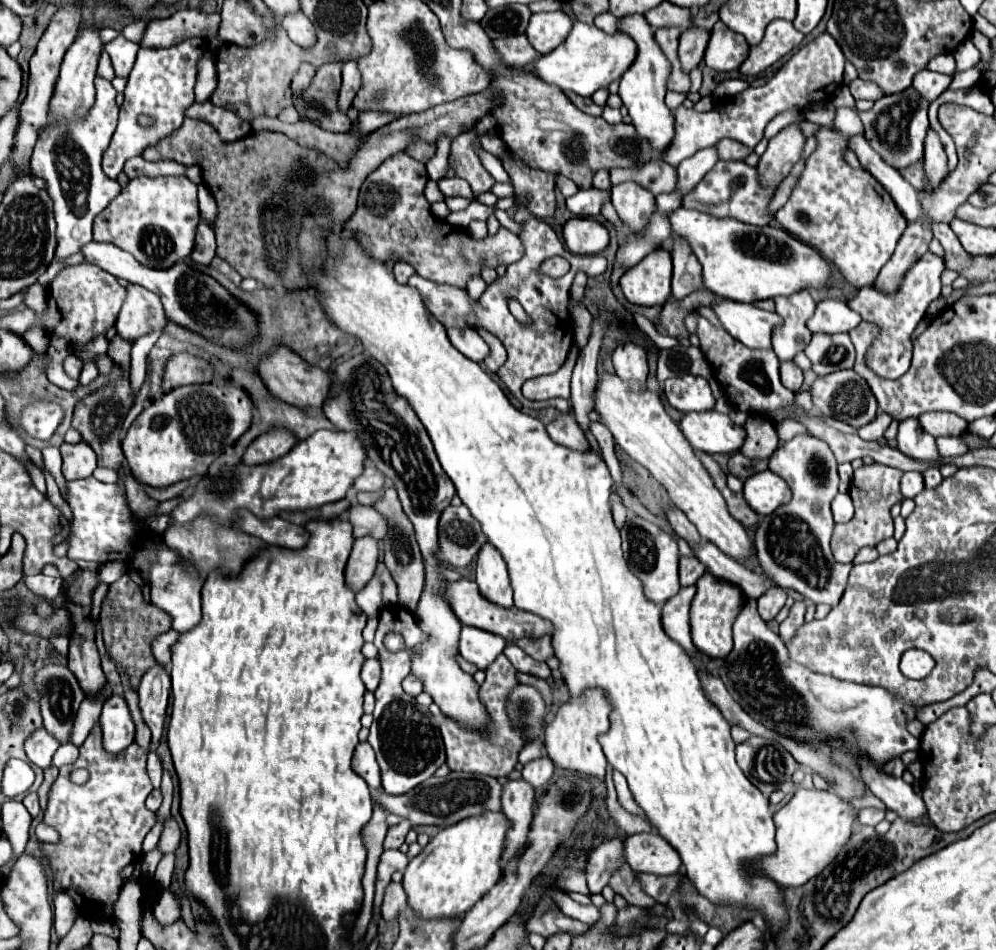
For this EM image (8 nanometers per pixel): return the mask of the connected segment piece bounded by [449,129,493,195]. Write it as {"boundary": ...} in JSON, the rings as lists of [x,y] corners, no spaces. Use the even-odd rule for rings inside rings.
{"boundary":[[[471,129],[453,139],[451,153],[449,153],[449,163],[455,175],[465,179],[471,185],[475,195],[485,193],[493,187],[493,177],[487,173],[487,169],[483,167],[475,151],[475,147],[479,145],[481,145],[481,135],[475,129]]]}

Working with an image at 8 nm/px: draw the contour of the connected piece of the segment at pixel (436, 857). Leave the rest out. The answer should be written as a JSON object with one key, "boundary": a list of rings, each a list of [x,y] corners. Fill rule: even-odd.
{"boundary":[[[485,813],[483,817],[471,817],[459,825],[441,829],[427,847],[409,861],[403,877],[403,889],[407,893],[407,905],[421,919],[459,919],[463,917],[493,885],[497,885],[499,873],[499,853],[503,851],[503,837],[507,831],[507,819],[503,813]]]}

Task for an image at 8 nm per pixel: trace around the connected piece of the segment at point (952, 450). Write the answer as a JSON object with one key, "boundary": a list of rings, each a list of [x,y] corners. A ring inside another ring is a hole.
{"boundary":[[[937,437],[937,449],[941,457],[951,457],[951,455],[963,455],[969,451],[965,443],[959,443],[959,437]]]}

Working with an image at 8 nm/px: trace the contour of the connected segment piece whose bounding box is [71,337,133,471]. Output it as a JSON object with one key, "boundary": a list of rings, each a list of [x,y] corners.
{"boundary":[[[113,337],[109,341],[109,357],[123,367],[123,379],[117,381],[117,383],[111,383],[91,395],[87,395],[83,401],[77,403],[75,407],[75,415],[73,415],[73,423],[71,427],[75,431],[81,433],[83,441],[91,445],[91,449],[97,453],[97,461],[99,461],[99,467],[109,467],[113,471],[119,471],[121,463],[123,463],[123,451],[121,451],[121,439],[119,439],[119,433],[121,433],[121,425],[129,413],[129,409],[133,407],[133,395],[131,395],[131,387],[129,387],[129,351],[131,351],[131,345],[127,345],[127,341],[121,341],[121,337]]]}

